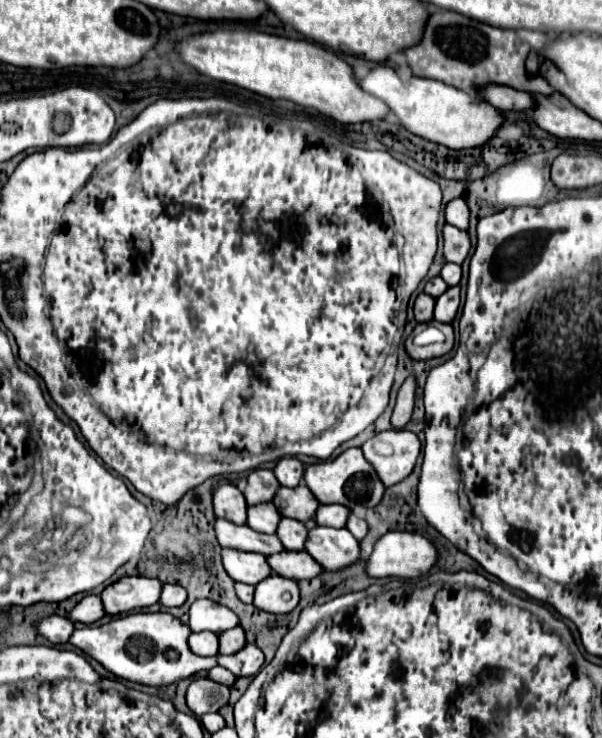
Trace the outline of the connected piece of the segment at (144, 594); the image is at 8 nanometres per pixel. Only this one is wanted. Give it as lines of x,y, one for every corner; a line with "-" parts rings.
122,577
102,591
102,603
108,615
128,613
158,603
162,583
148,577

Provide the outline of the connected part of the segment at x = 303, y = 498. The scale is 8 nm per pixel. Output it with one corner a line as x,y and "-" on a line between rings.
304,483
294,489
280,487
280,491
276,493
272,503
282,513
282,517
290,517
290,519
296,519
302,523
312,519
316,515
316,507
320,507
316,497

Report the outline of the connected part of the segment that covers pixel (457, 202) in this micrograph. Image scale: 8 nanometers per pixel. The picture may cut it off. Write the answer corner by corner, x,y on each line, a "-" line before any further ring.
454,199
446,205
446,221
462,231
468,231
468,221
470,221
470,209
464,199

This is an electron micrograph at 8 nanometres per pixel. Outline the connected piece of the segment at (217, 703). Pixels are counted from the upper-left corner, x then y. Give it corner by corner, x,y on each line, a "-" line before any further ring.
196,679
190,683
186,699
188,707
192,709
194,715
204,715
204,713
216,713
220,707
228,703
230,697
230,687
220,685
212,679

